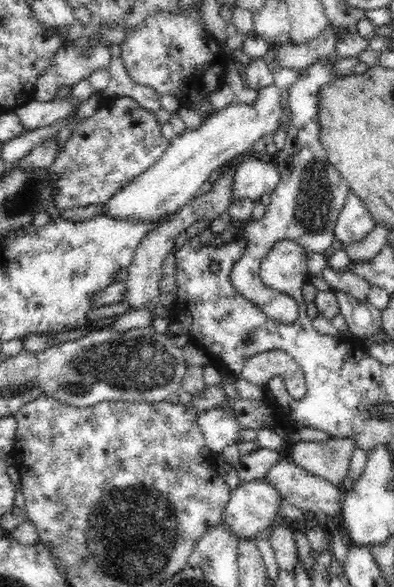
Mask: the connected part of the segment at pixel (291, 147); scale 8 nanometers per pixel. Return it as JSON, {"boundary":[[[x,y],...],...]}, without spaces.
{"boundary":[[[315,62],[313,65],[310,65],[307,69],[304,69],[300,76],[298,77],[298,80],[290,87],[288,90],[288,106],[290,107],[290,110],[292,111],[292,119],[291,123],[288,127],[288,132],[286,136],[286,142],[282,149],[278,151],[278,153],[275,155],[275,157],[272,158],[272,160],[277,164],[277,167],[279,167],[280,173],[281,173],[281,182],[277,184],[277,187],[273,189],[273,191],[270,193],[270,202],[268,205],[266,205],[266,212],[264,216],[260,220],[255,220],[250,222],[247,227],[244,229],[244,232],[241,232],[240,234],[237,233],[235,229],[233,229],[233,234],[236,237],[236,239],[243,238],[245,242],[247,242],[247,245],[245,245],[245,253],[241,255],[239,258],[239,261],[236,261],[234,263],[234,266],[232,267],[232,272],[230,273],[230,278],[232,279],[232,284],[235,286],[235,289],[241,293],[241,295],[244,295],[249,301],[252,301],[267,317],[270,317],[271,319],[274,319],[276,322],[284,323],[284,324],[290,324],[293,323],[297,319],[297,315],[299,313],[299,304],[297,304],[295,298],[291,298],[291,296],[287,294],[283,294],[271,287],[265,286],[265,283],[263,283],[263,280],[260,275],[260,265],[262,264],[262,259],[264,258],[264,255],[276,244],[279,243],[281,240],[291,239],[303,246],[305,248],[306,252],[315,252],[315,253],[323,253],[324,251],[327,251],[329,247],[331,247],[331,244],[333,243],[334,238],[334,227],[337,223],[339,214],[341,213],[341,209],[343,209],[343,205],[345,205],[347,194],[350,192],[350,187],[346,185],[344,180],[341,178],[341,175],[339,172],[337,172],[337,168],[328,160],[327,152],[325,151],[325,148],[322,146],[321,140],[319,139],[319,131],[321,131],[321,128],[319,127],[319,91],[323,85],[327,85],[327,83],[331,83],[335,77],[342,77],[335,71],[335,64],[323,64],[321,62]]]}

